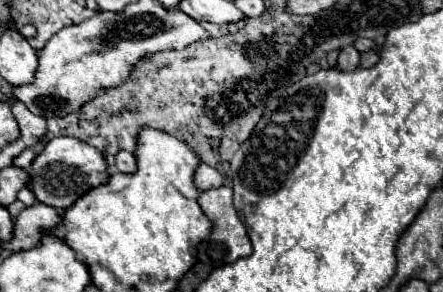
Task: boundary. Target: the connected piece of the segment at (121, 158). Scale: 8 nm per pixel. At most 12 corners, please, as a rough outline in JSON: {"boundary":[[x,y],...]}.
{"boundary":[[121,150],[115,156],[117,170],[133,174],[137,170],[135,156]]}

